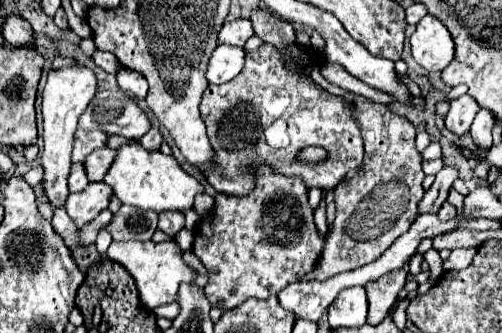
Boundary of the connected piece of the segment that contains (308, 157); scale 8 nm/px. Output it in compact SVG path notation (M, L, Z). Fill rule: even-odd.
M305 147L303 151L299 151L297 159L299 159L299 163L311 163L311 165L325 163L327 161L327 151L323 147Z

